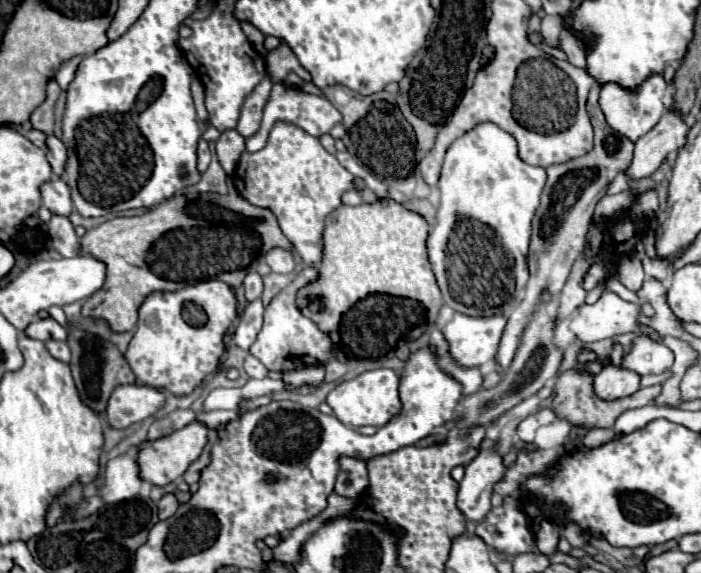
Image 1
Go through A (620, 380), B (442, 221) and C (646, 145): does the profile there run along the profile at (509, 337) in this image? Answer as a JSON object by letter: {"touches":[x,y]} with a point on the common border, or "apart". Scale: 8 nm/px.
{"A":"apart","B":{"touches":[531,231]},"C":{"touches":[631,157]}}

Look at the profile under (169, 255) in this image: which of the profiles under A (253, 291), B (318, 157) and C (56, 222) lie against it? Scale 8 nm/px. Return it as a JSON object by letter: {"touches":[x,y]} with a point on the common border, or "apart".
{"A":{"touches":[245,276]},"B":{"touches":[265,208]},"C":{"touches":[79,246]}}

